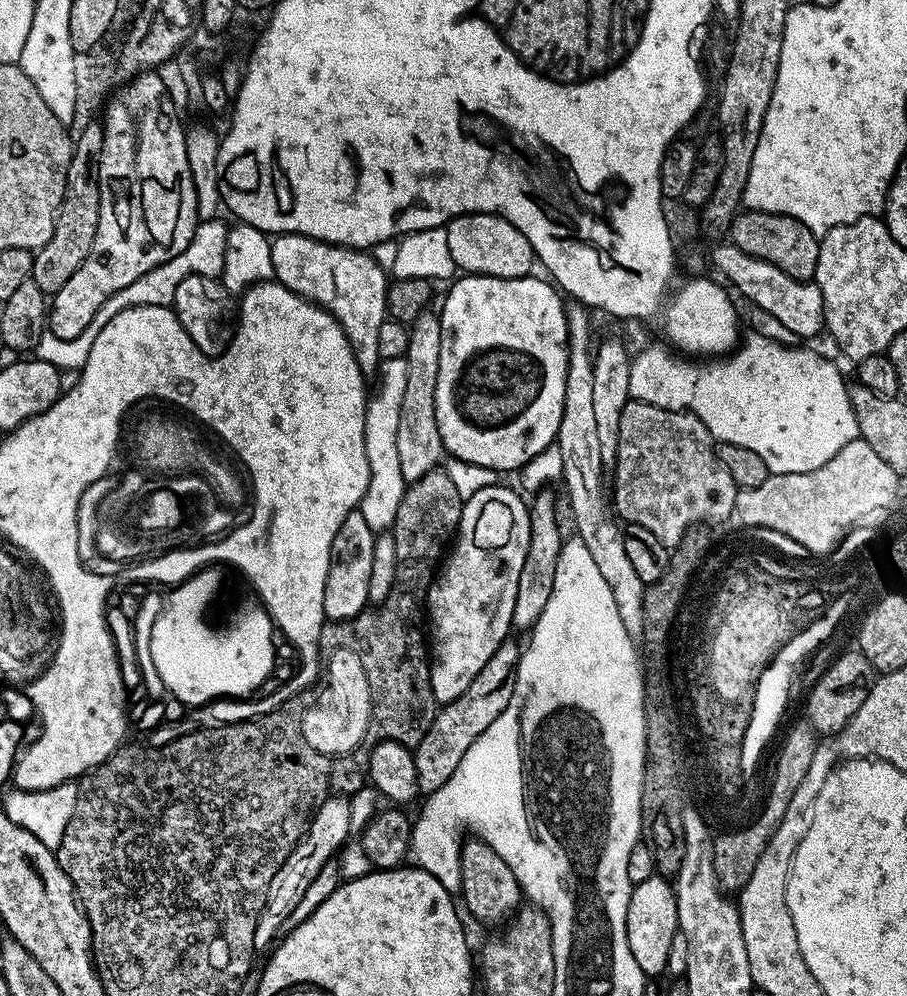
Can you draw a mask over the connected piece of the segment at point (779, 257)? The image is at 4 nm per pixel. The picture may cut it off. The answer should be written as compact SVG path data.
M744 210L732 221L730 235L732 235L730 236L731 243L737 244L743 252L758 258L762 262L770 262L770 266L778 266L778 270L782 270L782 274L786 274L790 278L808 282L816 275L820 240L817 233L811 232L807 226L794 218L783 216L782 214L774 214L773 212Z

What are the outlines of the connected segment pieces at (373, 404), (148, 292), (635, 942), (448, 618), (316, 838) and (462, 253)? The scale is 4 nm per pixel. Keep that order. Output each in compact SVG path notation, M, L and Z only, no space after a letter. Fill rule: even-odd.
M403 359L386 360L378 369L378 381L380 389L368 402L366 410L366 422L364 423L364 437L366 438L366 458L370 462L370 482L366 486L366 494L360 499L359 512L362 518L366 518L366 526L370 526L373 532L384 534L396 523L396 511L404 497L406 482L402 478L402 470L398 470L398 414L402 410L402 393L406 390L406 362Z
M220 218L200 220L194 238L190 238L190 246L186 246L182 254L174 254L170 262L162 262L162 266L154 266L154 270L142 274L142 278L134 278L134 282L130 282L130 286L126 286L123 290L118 290L118 294L110 294L102 309L103 319L107 321L114 318L114 314L122 314L122 310L134 306L162 306L163 308L171 306L174 302L174 290L178 290L182 278L190 274L219 277L224 271L229 230L229 225L223 224L222 220Z
M654 874L646 878L646 882L635 885L630 906L626 910L626 938L630 942L630 954L634 954L634 962L638 962L645 977L659 977L667 969L670 942L674 942L677 930L678 906L675 887L659 874Z
M496 482L486 490L478 490L478 494L464 502L450 555L443 561L428 588L426 601L426 620L430 625L430 686L437 705L449 704L461 696L466 686L478 678L478 670L482 670L482 666L494 658L494 650L498 650L500 643L509 639L513 631L512 615L514 598L518 594L518 574L522 574L522 562L526 562L526 550L530 546L528 509L526 500L518 493L499 488Z
M329 798L325 800L324 805L312 817L312 823L304 833L303 840L289 852L282 870L278 870L278 874L274 874L274 882L270 882L266 906L260 912L258 926L254 930L254 946L257 953L262 954L264 951L267 953L273 947L282 922L290 914L290 910L294 910L294 906L298 906L302 894L306 894L306 886L310 886L310 882L314 882L318 870L322 870L326 861L333 859L337 855L335 852L339 853L345 847L345 845L343 846L344 839L347 838L348 831L352 828L352 808L344 800L347 799Z
M467 212L465 216L455 216L446 225L446 243L450 245L450 258L454 258L457 269L473 276L513 280L533 275L532 264L537 263L536 252L526 234L493 212Z

